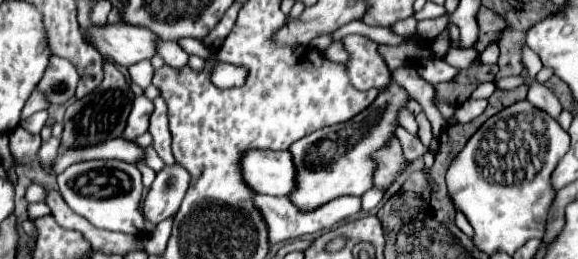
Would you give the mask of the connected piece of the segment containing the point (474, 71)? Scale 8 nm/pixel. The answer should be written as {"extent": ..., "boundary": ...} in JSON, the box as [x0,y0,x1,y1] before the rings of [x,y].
{"extent":[436,65,498,107],"boundary":[[[478,65],[478,67],[464,69],[456,75],[456,79],[448,83],[438,83],[436,95],[440,99],[448,99],[448,103],[454,107],[460,107],[480,83],[494,81],[496,73],[498,73],[496,65]]]}

